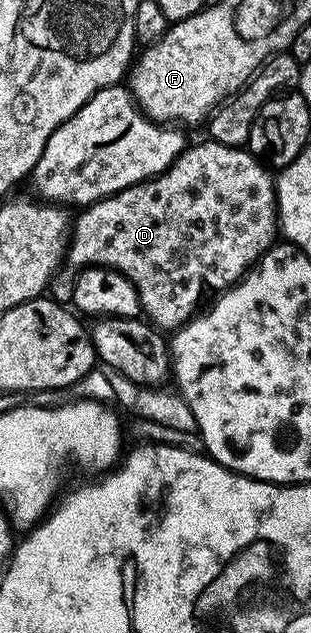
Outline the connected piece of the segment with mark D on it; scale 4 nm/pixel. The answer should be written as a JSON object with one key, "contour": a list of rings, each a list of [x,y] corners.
{"contour":[[[203,139],[199,145],[191,144],[187,147],[159,177],[149,181],[141,181],[124,191],[120,191],[116,195],[97,201],[94,205],[87,205],[79,213],[82,214],[79,217],[75,216],[72,221],[70,243],[64,258],[65,264],[67,266],[71,265],[74,271],[81,271],[87,267],[101,267],[114,269],[118,273],[124,274],[132,283],[132,287],[136,287],[145,316],[162,331],[167,331],[166,329],[177,331],[191,317],[195,316],[196,310],[199,308],[199,306],[197,307],[198,300],[206,293],[206,285],[210,289],[225,291],[230,286],[238,284],[253,269],[254,264],[276,244],[280,237],[278,190],[271,170],[245,148],[228,147],[224,143],[216,143],[209,139]]]}

